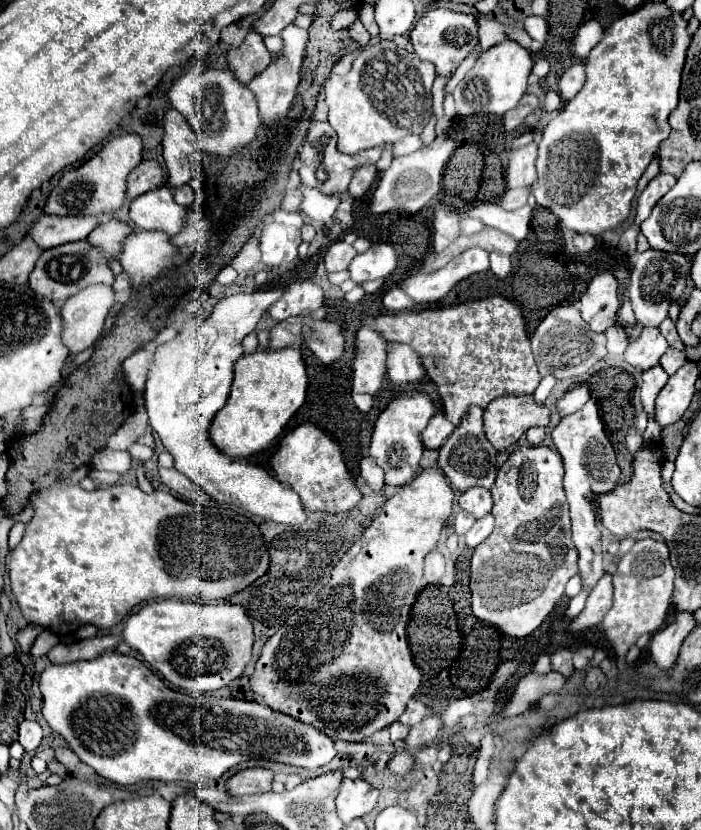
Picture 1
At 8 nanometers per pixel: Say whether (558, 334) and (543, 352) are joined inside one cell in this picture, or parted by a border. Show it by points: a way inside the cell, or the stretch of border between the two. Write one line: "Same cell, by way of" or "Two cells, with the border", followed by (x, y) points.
Same cell, by way of (550, 344)

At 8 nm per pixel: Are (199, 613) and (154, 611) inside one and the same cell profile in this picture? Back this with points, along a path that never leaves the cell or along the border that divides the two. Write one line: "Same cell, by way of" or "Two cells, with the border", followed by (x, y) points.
Same cell, by way of (177, 611)

